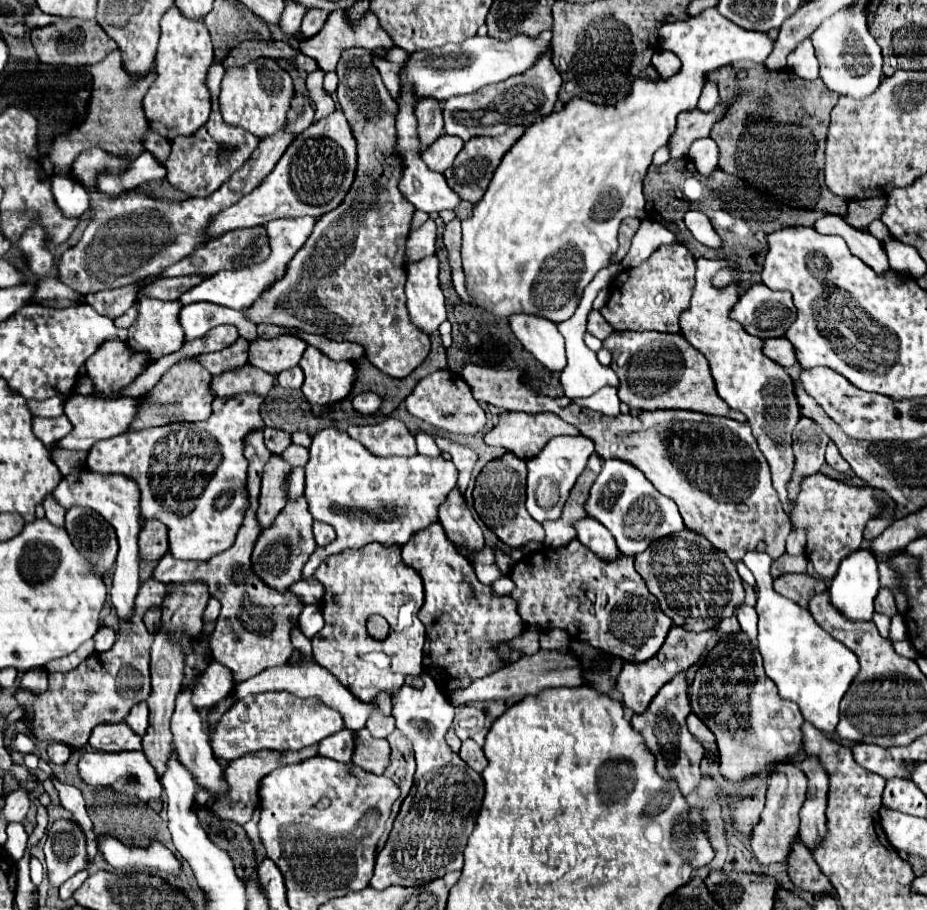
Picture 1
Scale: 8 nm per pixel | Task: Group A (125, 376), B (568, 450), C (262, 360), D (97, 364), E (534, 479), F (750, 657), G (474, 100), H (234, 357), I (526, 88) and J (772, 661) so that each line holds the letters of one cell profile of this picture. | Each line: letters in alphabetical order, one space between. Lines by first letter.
A D
B E
C
F
G I
H
J

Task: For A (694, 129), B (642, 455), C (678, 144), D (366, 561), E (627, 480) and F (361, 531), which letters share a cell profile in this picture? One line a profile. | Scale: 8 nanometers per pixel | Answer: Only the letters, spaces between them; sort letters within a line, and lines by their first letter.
A C
B
D
E
F

